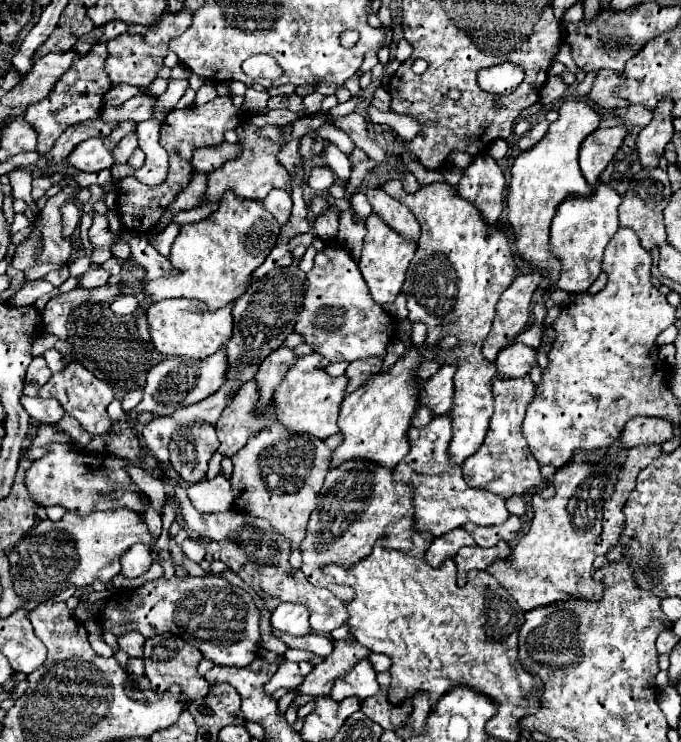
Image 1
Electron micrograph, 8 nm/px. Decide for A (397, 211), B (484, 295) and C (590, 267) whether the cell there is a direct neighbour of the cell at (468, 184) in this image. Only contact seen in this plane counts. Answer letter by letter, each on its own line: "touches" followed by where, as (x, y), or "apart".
A: apart
B: touches (476, 207)
C: apart

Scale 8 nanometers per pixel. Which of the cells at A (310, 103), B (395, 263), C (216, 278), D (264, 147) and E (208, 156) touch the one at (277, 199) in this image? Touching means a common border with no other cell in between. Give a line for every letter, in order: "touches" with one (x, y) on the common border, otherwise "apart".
A: apart
B: apart
C: touches (270, 212)
D: touches (272, 189)
E: apart

